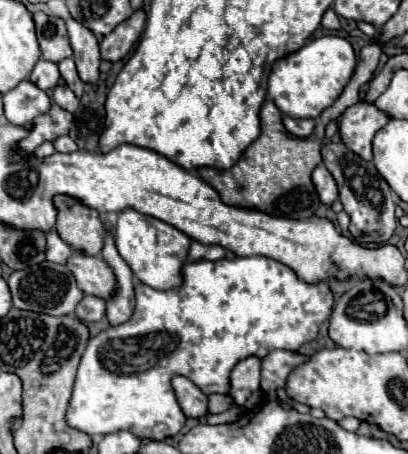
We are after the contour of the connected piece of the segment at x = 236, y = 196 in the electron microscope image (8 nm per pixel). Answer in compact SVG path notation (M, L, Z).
M266 100L260 110L260 136L248 146L244 156L230 170L216 168L200 168L198 174L206 180L226 204L242 206L242 208L258 208L272 216L284 218L310 218L320 206L318 194L312 186L310 174L322 162L320 148L322 140L314 138L296 138L286 132L282 124L282 114L272 100Z

